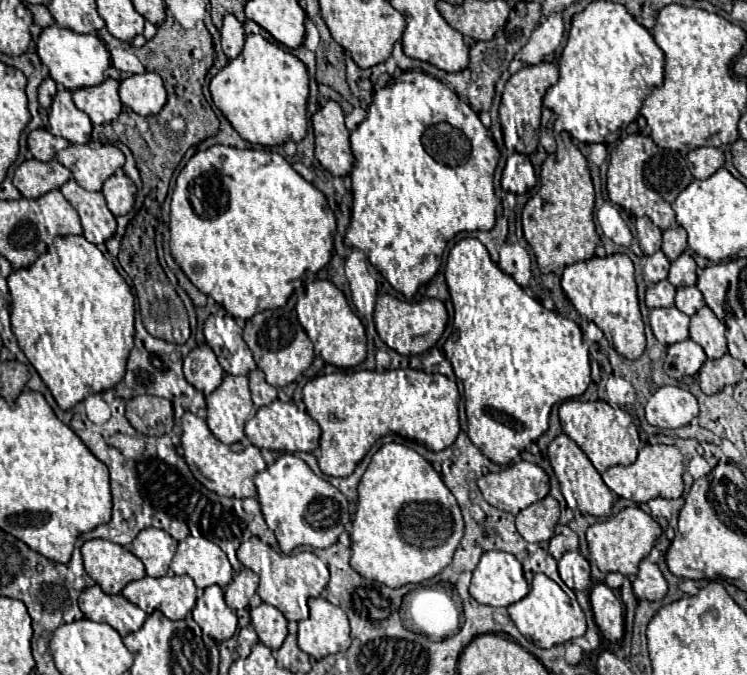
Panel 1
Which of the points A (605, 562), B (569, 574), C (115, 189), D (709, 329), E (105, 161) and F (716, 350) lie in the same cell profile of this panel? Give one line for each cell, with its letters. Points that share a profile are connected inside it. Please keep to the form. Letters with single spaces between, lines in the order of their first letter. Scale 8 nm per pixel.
A
B
C
D F
E

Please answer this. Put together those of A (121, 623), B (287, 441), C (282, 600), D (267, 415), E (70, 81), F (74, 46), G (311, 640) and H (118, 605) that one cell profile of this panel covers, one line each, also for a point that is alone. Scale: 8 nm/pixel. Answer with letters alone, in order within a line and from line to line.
A H
B D
C
E F
G

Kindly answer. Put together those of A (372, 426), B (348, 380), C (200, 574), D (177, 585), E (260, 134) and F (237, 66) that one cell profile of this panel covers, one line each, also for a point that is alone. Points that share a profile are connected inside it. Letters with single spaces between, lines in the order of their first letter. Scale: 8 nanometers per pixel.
A B
C
D
E F

